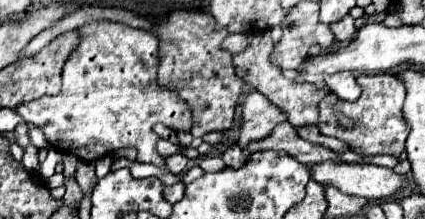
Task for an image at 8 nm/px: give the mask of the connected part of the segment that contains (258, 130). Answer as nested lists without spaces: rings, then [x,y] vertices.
[[[251,91],[243,103],[243,127],[239,137],[239,147],[247,149],[249,141],[261,141],[273,133],[273,129],[285,121],[285,111],[273,107],[273,103],[267,97],[261,97],[261,93]]]

